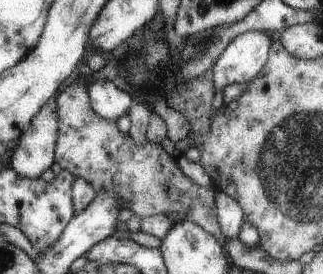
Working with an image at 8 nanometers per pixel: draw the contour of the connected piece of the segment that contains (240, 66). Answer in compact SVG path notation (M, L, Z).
M264 31L236 35L209 69L213 94L229 84L247 85L263 70L271 45L272 36Z

